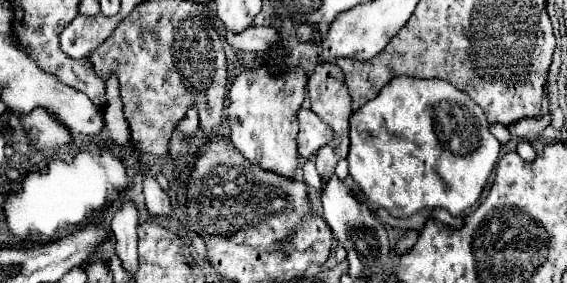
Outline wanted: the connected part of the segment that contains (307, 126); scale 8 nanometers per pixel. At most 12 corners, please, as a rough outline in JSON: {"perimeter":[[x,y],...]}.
{"perimeter":[[311,110],[297,112],[297,150],[311,158],[331,130]]}

